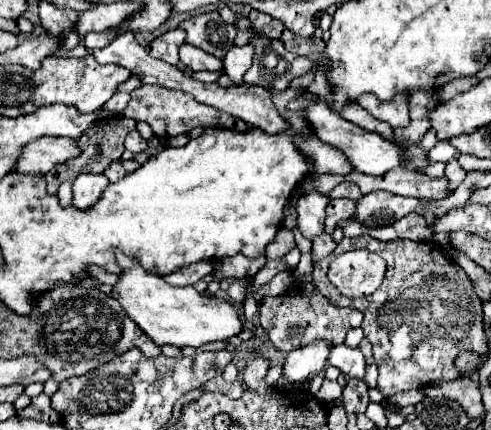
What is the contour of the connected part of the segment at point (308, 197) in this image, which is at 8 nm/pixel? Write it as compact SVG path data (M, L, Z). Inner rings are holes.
M312 190L308 194L304 194L302 198L298 198L296 204L296 228L302 232L304 238L312 240L318 234L324 232L324 216L326 216L326 204L328 204L328 196Z

